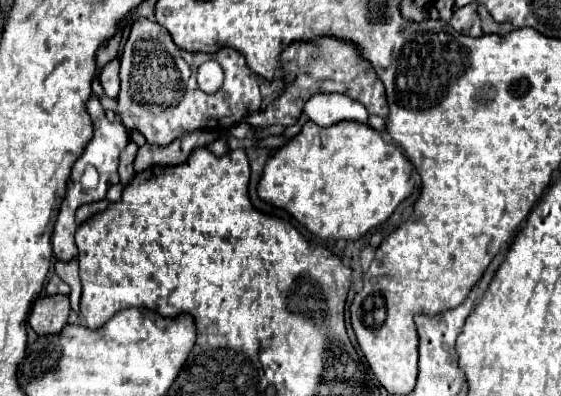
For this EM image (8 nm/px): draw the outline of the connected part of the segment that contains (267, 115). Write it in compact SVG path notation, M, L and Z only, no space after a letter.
M319 36L315 40L293 42L281 54L281 76L287 84L283 94L277 100L273 100L263 112L255 112L253 116L247 116L249 124L253 124L253 126L271 126L271 124L291 126L301 116L305 102L317 92L325 92L325 94L341 92L341 94L347 94L349 98L361 102L369 114L377 114L381 118L389 116L385 88L383 88L377 72L361 56L357 46L349 40L337 40L335 36Z

